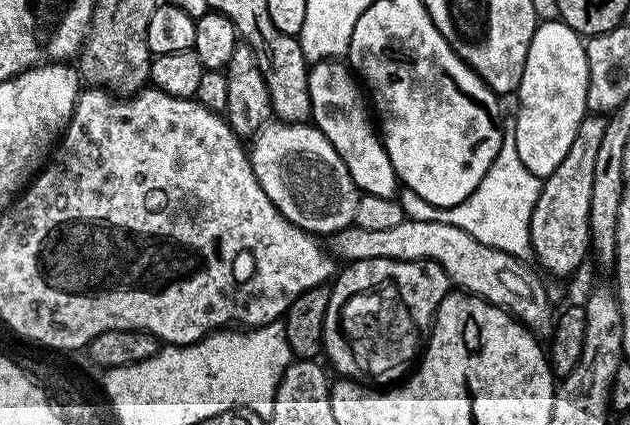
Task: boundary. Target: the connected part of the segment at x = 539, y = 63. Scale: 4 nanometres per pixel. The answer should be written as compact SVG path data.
M542 20L534 30L532 36L532 44L528 44L528 56L524 60L524 72L522 79L516 91L516 99L518 98L518 119L512 123L512 129L516 136L516 152L520 152L520 164L524 164L524 168L528 168L528 172L532 172L532 176L545 180L549 174L556 172L556 167L560 165L560 160L564 160L564 155L568 152L568 147L572 145L572 140L576 137L576 128L580 128L580 124L588 116L586 109L586 101L588 100L588 56L586 55L586 42L583 35L568 25L567 22L561 20Z

